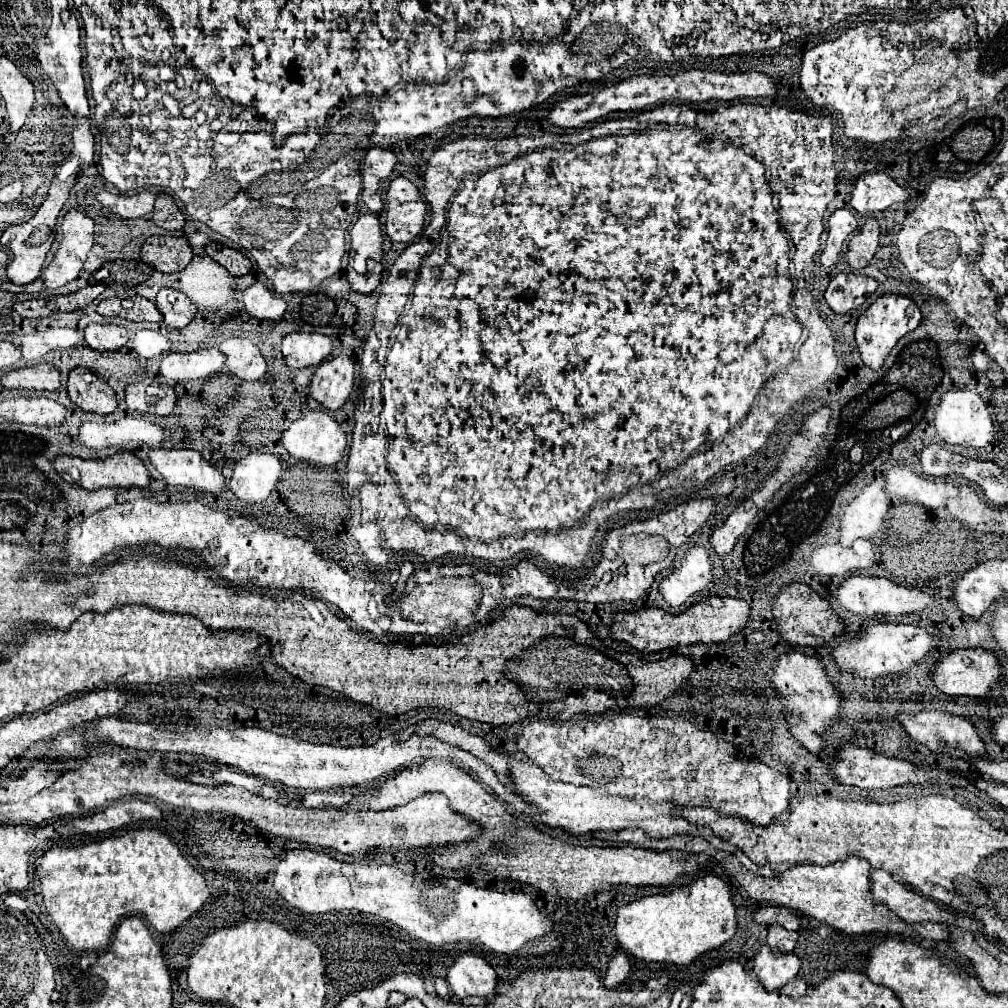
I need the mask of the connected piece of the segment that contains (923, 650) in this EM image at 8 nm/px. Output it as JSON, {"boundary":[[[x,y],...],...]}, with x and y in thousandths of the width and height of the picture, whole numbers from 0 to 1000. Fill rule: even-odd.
{"boundary":[[[870,618],[862,622],[850,634],[840,634],[828,638],[826,654],[838,666],[848,668],[850,672],[872,672],[878,668],[900,668],[906,660],[914,658],[928,644],[926,632],[910,620],[888,620],[888,618]]]}

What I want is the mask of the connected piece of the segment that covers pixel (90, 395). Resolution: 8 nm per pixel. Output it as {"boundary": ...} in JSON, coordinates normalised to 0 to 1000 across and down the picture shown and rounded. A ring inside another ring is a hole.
{"boundary":[[[74,364],[68,370],[66,386],[70,398],[82,408],[108,412],[118,402],[114,388],[86,364]]]}

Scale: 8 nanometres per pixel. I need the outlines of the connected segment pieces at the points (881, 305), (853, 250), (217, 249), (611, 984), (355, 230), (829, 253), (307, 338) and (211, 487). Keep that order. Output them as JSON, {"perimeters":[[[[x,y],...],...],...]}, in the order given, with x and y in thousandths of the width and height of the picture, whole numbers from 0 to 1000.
{"perimeters":[[[[876,293],[872,295],[850,318],[850,326],[848,326],[848,340],[852,344],[854,356],[856,360],[866,366],[872,368],[876,358],[880,356],[880,352],[884,350],[884,346],[890,342],[890,338],[894,334],[898,334],[900,330],[908,328],[914,322],[914,309],[912,305],[896,293]]],[[[862,215],[840,243],[842,265],[848,269],[860,265],[870,249],[870,243],[872,243],[872,221],[868,215]]],[[[207,241],[203,245],[205,253],[209,257],[213,257],[215,261],[219,261],[227,271],[231,271],[233,275],[239,275],[239,273],[245,273],[249,269],[249,259],[235,247],[229,247],[225,243],[219,243],[219,241]]],[[[612,945],[604,953],[604,959],[602,959],[602,965],[600,965],[600,979],[602,981],[614,979],[620,973],[622,965],[624,965],[624,951],[622,951],[620,945]]],[[[358,213],[348,225],[348,245],[362,257],[380,257],[380,231],[372,213]]],[[[836,205],[830,207],[822,219],[820,219],[820,237],[818,237],[818,247],[814,251],[814,261],[818,265],[826,265],[832,259],[832,251],[834,251],[834,243],[840,237],[840,233],[844,233],[850,227],[850,217],[846,213],[844,207]]],[[[287,330],[279,342],[283,360],[291,366],[316,362],[328,346],[328,336],[318,330]]],[[[152,445],[148,453],[168,481],[193,483],[195,487],[205,487],[211,491],[217,491],[223,485],[223,473],[195,447]]]]}

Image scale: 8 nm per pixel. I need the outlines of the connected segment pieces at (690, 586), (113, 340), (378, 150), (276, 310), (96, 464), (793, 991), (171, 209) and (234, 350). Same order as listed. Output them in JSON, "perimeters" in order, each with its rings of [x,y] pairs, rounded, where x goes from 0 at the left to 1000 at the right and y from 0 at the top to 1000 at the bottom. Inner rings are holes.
{"perimeters":[[[[686,543],[678,555],[678,561],[664,566],[654,578],[654,588],[666,602],[676,602],[688,590],[703,582],[707,574],[707,561],[699,543]]],[[[88,322],[84,326],[84,340],[98,348],[116,348],[124,344],[128,330],[118,322]]],[[[368,146],[360,158],[358,176],[360,176],[360,199],[370,211],[378,211],[380,197],[378,197],[378,182],[386,178],[392,168],[392,154],[382,150],[380,146]]],[[[251,281],[249,285],[245,285],[241,301],[245,311],[255,316],[279,316],[285,307],[283,297],[267,289],[261,281]]],[[[122,447],[106,455],[57,453],[55,461],[59,467],[64,467],[66,463],[76,463],[78,481],[88,487],[100,483],[146,483],[150,479],[148,467],[130,447]]],[[[791,969],[789,973],[785,973],[785,975],[781,975],[781,977],[775,981],[775,985],[781,987],[781,989],[785,989],[785,991],[793,991],[793,989],[797,989],[799,983],[801,983],[801,979],[799,979],[797,971],[793,971],[793,969]]],[[[156,191],[156,199],[154,199],[154,207],[152,207],[152,221],[166,229],[176,229],[184,223],[182,211],[178,209],[178,205],[174,203],[170,193]]],[[[247,334],[221,336],[217,350],[225,354],[225,370],[233,370],[233,374],[239,372],[241,378],[253,378],[249,372],[265,374],[265,354]]]]}

